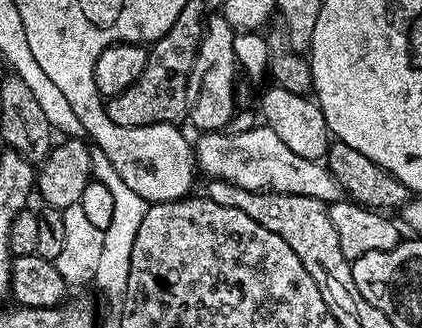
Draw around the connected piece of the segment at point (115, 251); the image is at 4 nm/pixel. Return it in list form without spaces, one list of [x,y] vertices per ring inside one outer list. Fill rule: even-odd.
[[[92,153],[92,168],[93,177],[100,184],[106,185],[108,192],[112,192],[112,201],[116,207],[112,212],[112,224],[108,224],[108,228],[103,231],[101,259],[98,261],[92,286],[102,293],[102,298],[108,305],[118,308],[121,307],[122,297],[126,295],[128,288],[128,268],[132,268],[132,240],[136,240],[136,232],[140,229],[140,220],[144,220],[148,203],[136,196],[132,188],[128,188],[120,172],[112,168],[112,160],[108,160],[108,156]]]

